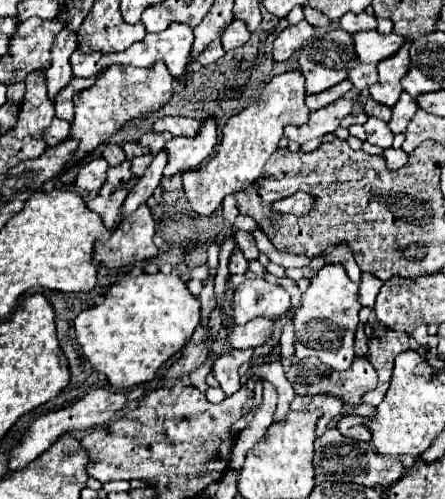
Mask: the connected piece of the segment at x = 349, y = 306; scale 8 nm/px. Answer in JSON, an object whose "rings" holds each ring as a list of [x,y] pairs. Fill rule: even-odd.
{"rings":[[[323,266],[319,270],[319,274],[311,280],[311,286],[307,288],[307,292],[301,298],[301,306],[295,314],[295,356],[299,358],[307,358],[307,356],[315,356],[319,358],[323,364],[327,364],[333,370],[347,370],[353,364],[355,352],[353,352],[353,338],[355,338],[355,330],[359,324],[359,314],[361,304],[357,302],[357,284],[349,280],[345,268],[341,266]]]}

